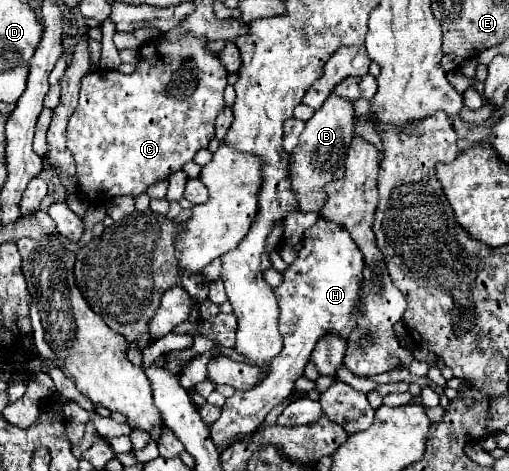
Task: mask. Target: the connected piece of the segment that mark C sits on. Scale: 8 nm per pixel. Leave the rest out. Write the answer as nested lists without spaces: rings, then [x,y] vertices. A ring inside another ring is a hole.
[[[164,35],[156,37],[148,43],[144,43],[140,47],[140,61],[136,65],[136,71],[132,75],[119,73],[117,70],[96,69],[94,73],[88,73],[82,81],[82,89],[80,89],[80,101],[78,107],[74,109],[74,113],[68,119],[68,129],[66,129],[66,145],[70,149],[70,153],[76,159],[76,179],[80,185],[80,191],[88,197],[88,199],[110,199],[110,197],[120,197],[120,195],[132,195],[138,197],[140,193],[144,193],[152,183],[166,179],[170,173],[180,171],[182,165],[186,161],[190,161],[196,151],[208,147],[210,139],[214,137],[214,121],[218,117],[218,113],[224,109],[224,87],[226,83],[226,69],[222,65],[222,61],[218,59],[218,53],[208,49],[208,41],[204,37],[196,37],[196,35],[184,35],[178,41],[170,41]]]

